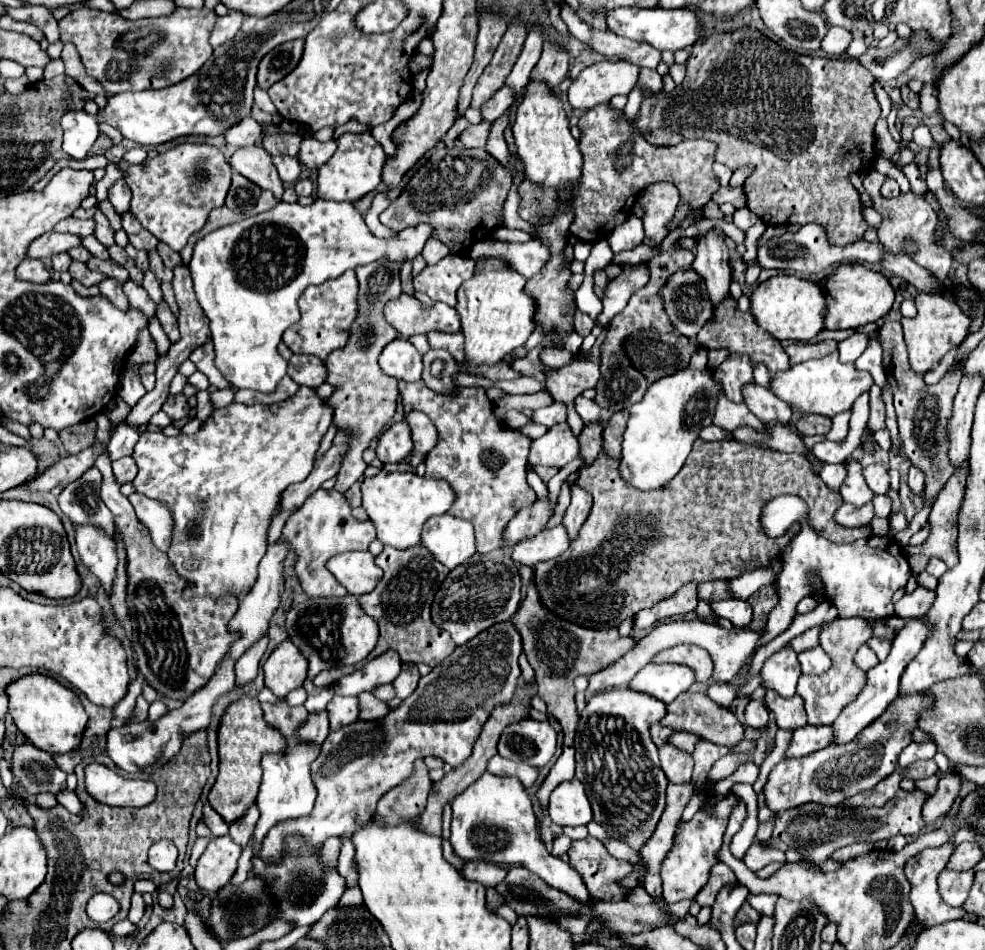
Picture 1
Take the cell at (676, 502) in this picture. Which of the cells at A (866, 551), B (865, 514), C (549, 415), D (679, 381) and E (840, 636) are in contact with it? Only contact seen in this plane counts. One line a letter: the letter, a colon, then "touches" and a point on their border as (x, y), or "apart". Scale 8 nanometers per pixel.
A: touches (790, 541)
B: touches (835, 512)
C: apart
D: touches (663, 484)
E: apart

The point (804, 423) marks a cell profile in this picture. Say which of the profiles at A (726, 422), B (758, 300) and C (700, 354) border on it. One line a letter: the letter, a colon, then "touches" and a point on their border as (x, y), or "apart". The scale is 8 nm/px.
A: apart
B: apart
C: apart

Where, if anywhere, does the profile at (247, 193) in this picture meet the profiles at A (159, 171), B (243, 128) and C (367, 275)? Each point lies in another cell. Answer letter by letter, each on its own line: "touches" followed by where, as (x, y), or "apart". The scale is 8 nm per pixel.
A: touches (228, 189)
B: apart
C: apart

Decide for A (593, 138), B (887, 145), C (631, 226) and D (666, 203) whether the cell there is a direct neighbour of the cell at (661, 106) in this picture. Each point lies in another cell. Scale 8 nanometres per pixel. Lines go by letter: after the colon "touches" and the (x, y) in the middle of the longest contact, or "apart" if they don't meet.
A: touches (678, 143)
B: touches (876, 137)
C: apart
D: apart

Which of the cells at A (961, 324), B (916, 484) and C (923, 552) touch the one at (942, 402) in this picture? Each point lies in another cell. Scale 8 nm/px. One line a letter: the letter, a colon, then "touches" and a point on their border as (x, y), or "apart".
A: touches (907, 351)
B: touches (922, 474)
C: touches (944, 485)

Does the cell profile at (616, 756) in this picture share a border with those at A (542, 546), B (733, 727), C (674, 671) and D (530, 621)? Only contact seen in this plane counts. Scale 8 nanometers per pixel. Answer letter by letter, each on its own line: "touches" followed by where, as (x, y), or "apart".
A: apart
B: touches (665, 714)
C: touches (648, 693)
D: touches (573, 745)

